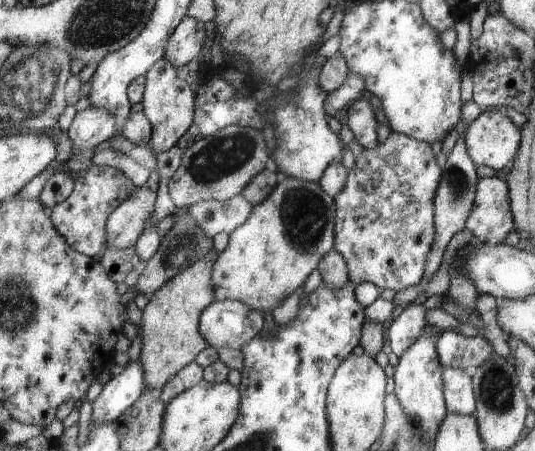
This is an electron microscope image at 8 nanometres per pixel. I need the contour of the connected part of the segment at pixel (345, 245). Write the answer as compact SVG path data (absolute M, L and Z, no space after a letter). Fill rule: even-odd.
M392 131L388 138L376 147L364 148L355 158L346 186L335 198L335 251L344 255L352 282L357 285L369 282L380 287L380 290L390 289L398 292L424 280L428 255L436 239L434 201L442 183L442 175L444 169L440 163L436 163L430 143L418 141L396 131Z

